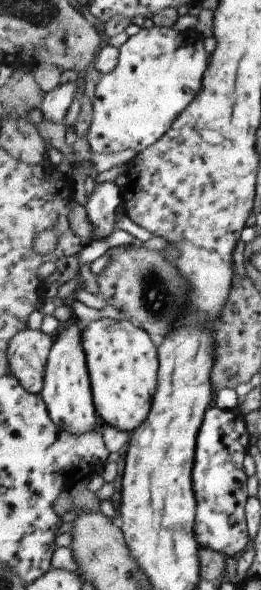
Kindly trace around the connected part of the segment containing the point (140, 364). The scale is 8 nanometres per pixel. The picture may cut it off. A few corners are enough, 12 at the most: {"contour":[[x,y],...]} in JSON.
{"contour":[[132,320],[84,332],[105,425],[148,421],[160,347]]}

